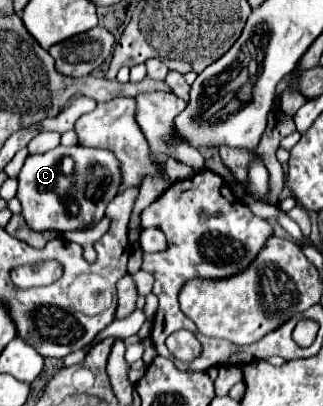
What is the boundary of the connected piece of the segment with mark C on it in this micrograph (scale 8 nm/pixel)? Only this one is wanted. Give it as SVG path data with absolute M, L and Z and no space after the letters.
M78 144L56 146L54 150L26 158L16 198L20 200L22 216L32 230L66 232L100 222L108 202L118 192L118 182L118 162L108 150L94 150Z

